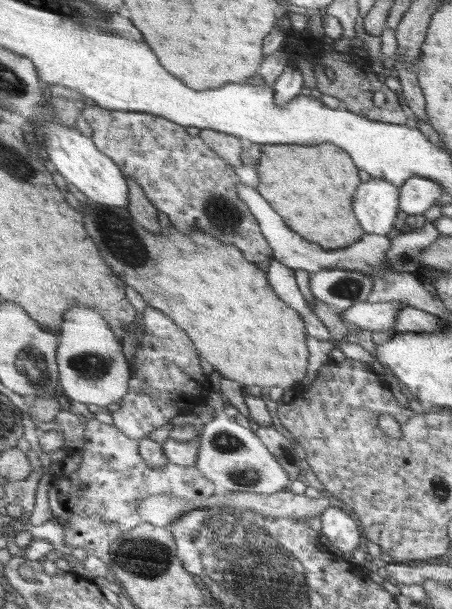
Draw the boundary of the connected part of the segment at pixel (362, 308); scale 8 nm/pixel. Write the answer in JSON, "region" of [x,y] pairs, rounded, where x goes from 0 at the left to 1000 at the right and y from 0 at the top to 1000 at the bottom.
{"region":[[[812,493],[805,496],[783,498],[779,504],[752,514],[759,529],[777,540],[783,542],[816,542],[816,544],[858,544],[872,547],[872,530],[878,529],[878,512],[896,504],[898,499],[892,493],[863,493],[858,496],[819,498]]]}

